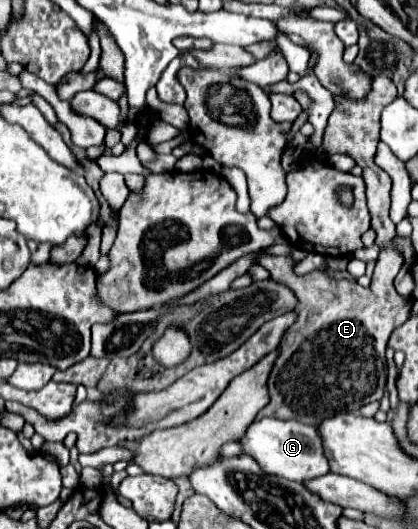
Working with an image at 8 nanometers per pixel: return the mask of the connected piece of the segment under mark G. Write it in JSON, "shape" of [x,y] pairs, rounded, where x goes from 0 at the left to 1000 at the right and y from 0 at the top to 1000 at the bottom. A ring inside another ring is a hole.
{"shape":[[[636,788],[636,792],[608,796],[593,807],[589,822],[579,826],[579,841],[584,841],[584,853],[593,860],[603,860],[622,875],[622,883],[632,883],[632,890],[646,890],[660,902],[727,913],[737,905],[766,902],[766,898],[789,890],[785,868],[775,860],[766,819],[746,803],[722,803],[713,796],[675,796],[675,792],[641,792]]]}

